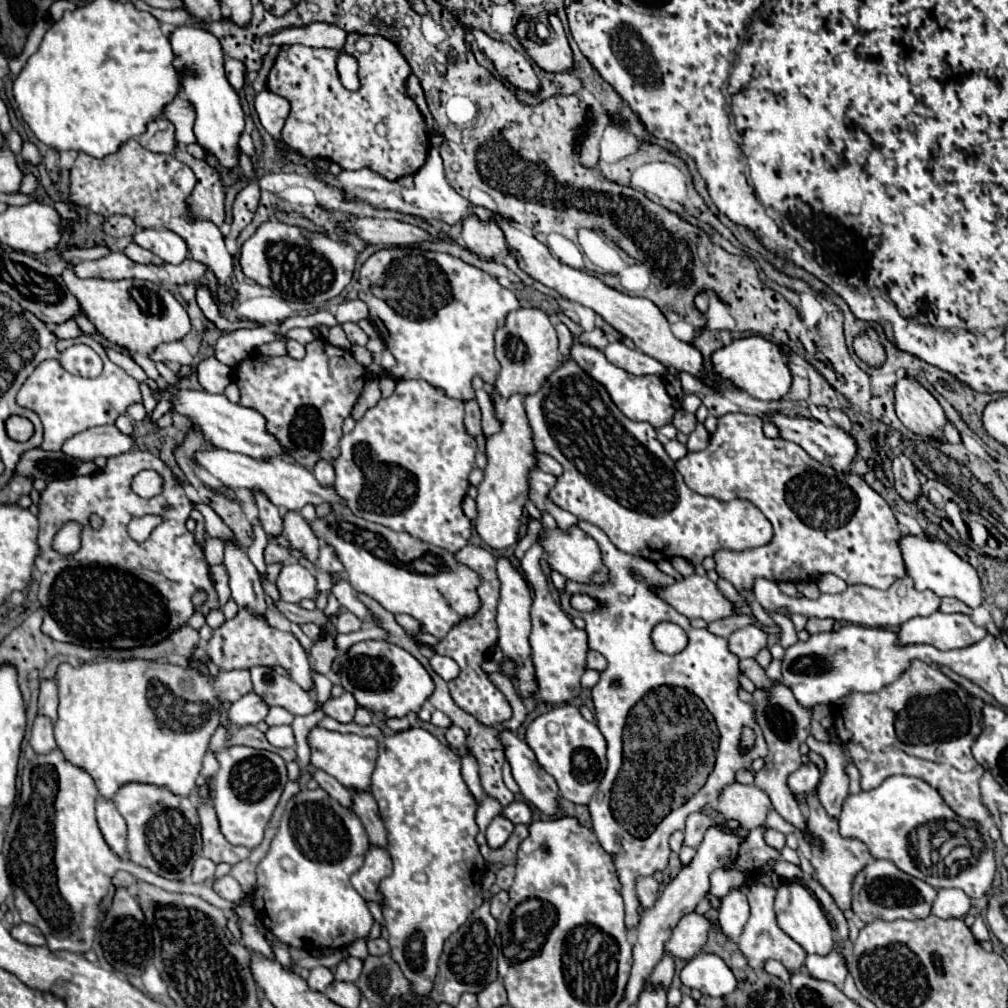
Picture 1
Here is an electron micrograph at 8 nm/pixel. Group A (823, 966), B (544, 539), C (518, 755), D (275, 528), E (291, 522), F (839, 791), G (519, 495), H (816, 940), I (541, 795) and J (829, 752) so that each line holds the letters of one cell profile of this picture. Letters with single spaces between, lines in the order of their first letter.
A
B
C I
D
E
F J
G
H

